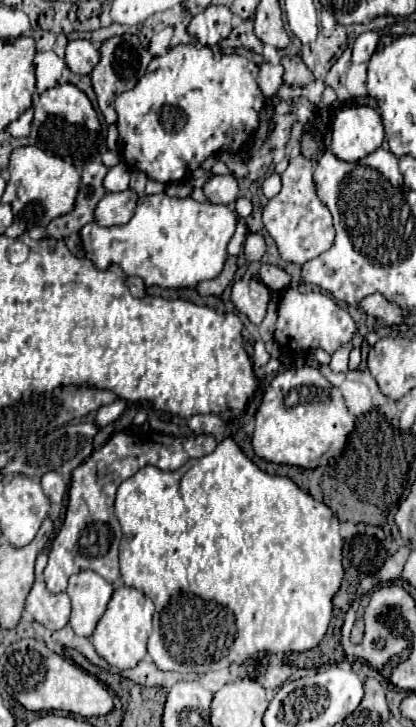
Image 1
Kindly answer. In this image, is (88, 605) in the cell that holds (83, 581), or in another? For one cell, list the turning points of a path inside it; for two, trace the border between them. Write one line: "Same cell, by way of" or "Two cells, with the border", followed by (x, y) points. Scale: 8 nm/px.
Same cell, by way of (84, 593)

